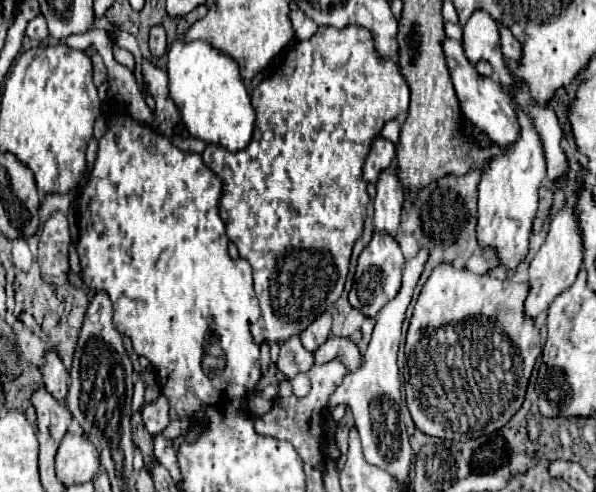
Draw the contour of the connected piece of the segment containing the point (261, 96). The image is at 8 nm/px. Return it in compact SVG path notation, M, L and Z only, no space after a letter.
M320 26L318 32L304 42L298 42L284 58L284 64L280 66L280 70L264 80L258 90L256 90L256 128L252 134L250 144L244 150L238 152L230 152L218 144L208 144L202 158L204 162L222 178L224 182L224 192L222 192L222 200L220 200L220 214L226 222L226 234L230 238L232 244L236 244L240 258L248 260L252 266L252 276L254 276L254 290L256 296L260 300L260 318L250 324L250 332L252 338L258 346L262 344L284 344L288 338L292 336L300 336L320 314L324 314L324 310L328 310L342 294L344 290L344 282L348 276L348 264L350 264L350 254L352 254L352 246L354 242L360 238L362 228L364 228L364 218L366 218L366 206L370 202L370 196L366 192L368 182L362 178L362 166L364 160L370 152L370 146L374 142L374 138L380 136L382 128L386 122L396 120L402 112L408 112L408 102L410 102L410 90L404 82L404 78L398 72L398 66L392 58L382 58L376 48L374 48L374 38L366 28L360 26L346 26L342 30L332 28L332 26Z

